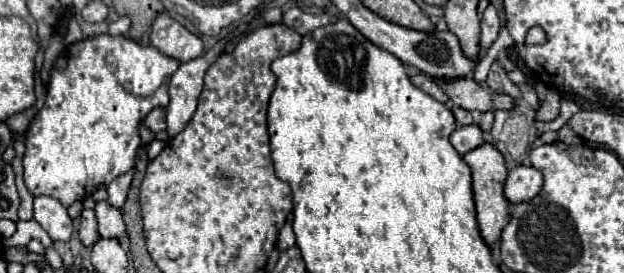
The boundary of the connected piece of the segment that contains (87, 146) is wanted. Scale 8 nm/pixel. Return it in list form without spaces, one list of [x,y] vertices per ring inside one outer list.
[[[103,33],[65,47],[51,71],[51,87],[47,87],[45,105],[31,121],[27,133],[23,167],[29,193],[33,197],[55,197],[69,207],[73,201],[81,201],[85,195],[91,195],[97,185],[111,183],[115,175],[129,171],[139,147],[139,123],[151,109],[167,107],[167,83],[177,67],[177,59],[163,55],[153,45],[141,47],[123,35],[111,37]]]

